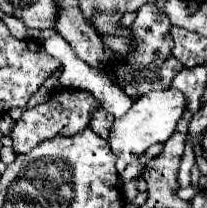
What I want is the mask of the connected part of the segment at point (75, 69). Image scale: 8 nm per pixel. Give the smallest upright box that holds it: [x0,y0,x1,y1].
[43,35,133,117]

